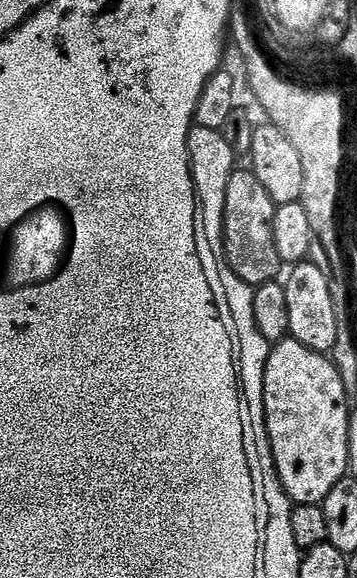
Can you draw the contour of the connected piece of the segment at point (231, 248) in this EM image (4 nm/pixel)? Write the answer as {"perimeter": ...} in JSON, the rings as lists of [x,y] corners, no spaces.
{"perimeter":[[[234,170],[226,184],[224,228],[225,260],[243,282],[256,286],[276,281],[277,268],[282,267],[273,238],[273,200],[251,170]]]}

